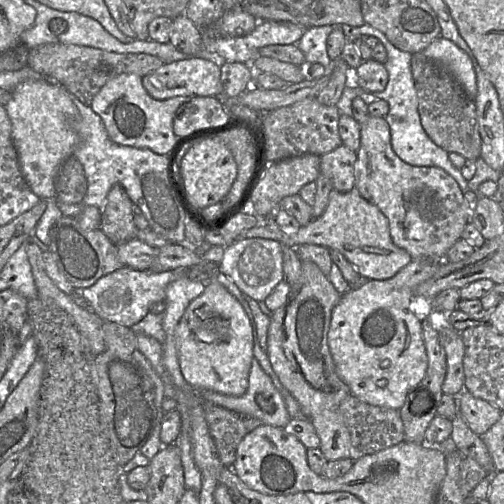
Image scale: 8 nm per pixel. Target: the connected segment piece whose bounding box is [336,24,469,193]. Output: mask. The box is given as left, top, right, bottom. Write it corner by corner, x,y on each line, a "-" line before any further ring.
364,24
359,27
341,25
341,28
348,40
356,40
361,35
371,35
376,37
385,47
387,51
387,60
384,64
388,72
388,83
381,92
368,93
361,89
353,79
348,82
344,88
341,98
336,106
341,115
352,116
352,101
356,97
365,99
368,104
370,101
383,99
389,104
389,112
385,119
390,127
391,145
397,156
407,164
421,167
438,167
451,175
458,183
462,192
468,189
468,181
463,177
460,169
457,169
449,160
448,152
438,147
427,135
422,127
420,115
418,112
418,97
415,88
414,79
411,71
411,56
409,52
402,51
395,47
380,30

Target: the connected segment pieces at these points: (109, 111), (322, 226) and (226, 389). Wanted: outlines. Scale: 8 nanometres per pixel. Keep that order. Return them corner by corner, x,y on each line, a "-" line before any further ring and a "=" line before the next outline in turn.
123,73
123,74
116,76
115,78
109,80
100,89
100,91
95,95
90,106
91,106
92,110
102,119
105,129
107,130
107,133
113,142
120,144
120,145
131,146
131,147
136,147
136,148
147,148
157,154
166,155
166,157
167,157
167,155
170,153
173,146
176,144
177,140
180,137
180,136
177,137
173,130
173,119
174,119
175,113
181,105
191,101
193,99
193,97
195,97
195,96
177,96
177,97
173,97
170,99
166,99
166,100
156,100
153,97
151,97
148,94
148,92
145,90
145,88
143,87
141,76
139,76
137,74
=
356,187
348,192
339,192
333,189
324,213
307,225
301,226
295,233
283,232
274,220
260,219
259,225
241,234
241,239
247,238
271,239
292,248
304,244
314,244
336,249
347,258
362,277
370,280
393,278
412,260
406,250
393,243
387,217
378,207
363,198
=
216,277
204,292
189,304
181,317
176,327
176,348
181,372
194,389
207,389
233,397
240,397
246,393
254,359
252,327
242,305

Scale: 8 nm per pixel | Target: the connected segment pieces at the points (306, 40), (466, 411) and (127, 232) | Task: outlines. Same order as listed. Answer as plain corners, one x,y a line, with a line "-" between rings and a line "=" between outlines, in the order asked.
315,26
308,28
300,40
297,47
303,52
307,63
319,63
327,69
332,69
333,61
327,53
327,39
334,26
=
463,390
458,396
458,414
477,435
486,433
500,418
502,411
495,405
=
120,184
110,189
102,207
101,230
116,246
137,238
133,202

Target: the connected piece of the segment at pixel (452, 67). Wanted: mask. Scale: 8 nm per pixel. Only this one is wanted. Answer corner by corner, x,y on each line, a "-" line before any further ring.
443,38
433,40
422,53
445,68
459,83
464,94
474,101
477,94
477,80
468,55
452,41

